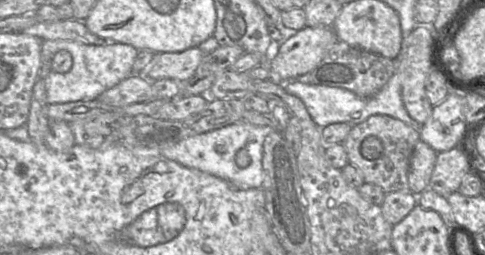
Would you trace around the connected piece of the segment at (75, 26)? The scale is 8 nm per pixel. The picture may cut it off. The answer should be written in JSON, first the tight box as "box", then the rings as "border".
{"box":[22,19,117,45],"border":[[[76,19],[58,20],[55,22],[38,20],[34,25],[25,29],[22,33],[37,36],[43,40],[48,40],[48,39],[71,40],[71,41],[77,41],[77,42],[90,44],[90,45],[104,45],[106,43],[117,43],[117,42],[108,42],[107,40],[101,38],[100,36],[93,34],[86,28],[84,22],[78,21]]]}

